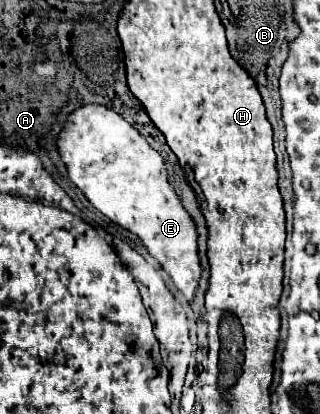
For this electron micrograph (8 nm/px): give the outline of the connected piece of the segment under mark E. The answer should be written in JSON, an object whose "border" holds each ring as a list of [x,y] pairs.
{"border":[[[83,105],[69,115],[69,123],[59,135],[59,153],[69,169],[69,179],[85,193],[91,205],[113,223],[135,233],[149,255],[169,273],[185,299],[193,301],[203,271],[197,249],[197,227],[183,203],[179,203],[159,151],[113,109]]]}

